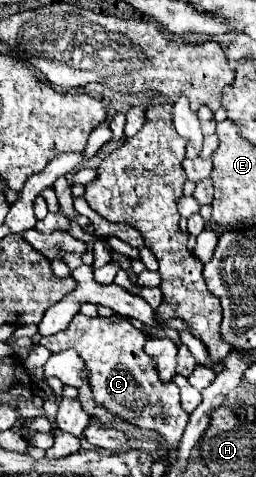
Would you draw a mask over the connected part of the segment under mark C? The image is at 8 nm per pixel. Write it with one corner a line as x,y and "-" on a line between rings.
79,313
73,317
69,329
51,337
41,337
35,345
47,347
51,353
75,349
85,363
89,387
93,389
93,399
97,399
99,405
105,405
105,409
109,407
109,413
115,413
127,423
139,425
143,429
155,429
169,445
177,447
189,415
181,407
179,387
173,381
163,383
157,377
157,367
153,365
153,359
149,359
143,351
145,341
147,337
141,331
137,331
127,321
117,321
117,315
109,319
91,319

